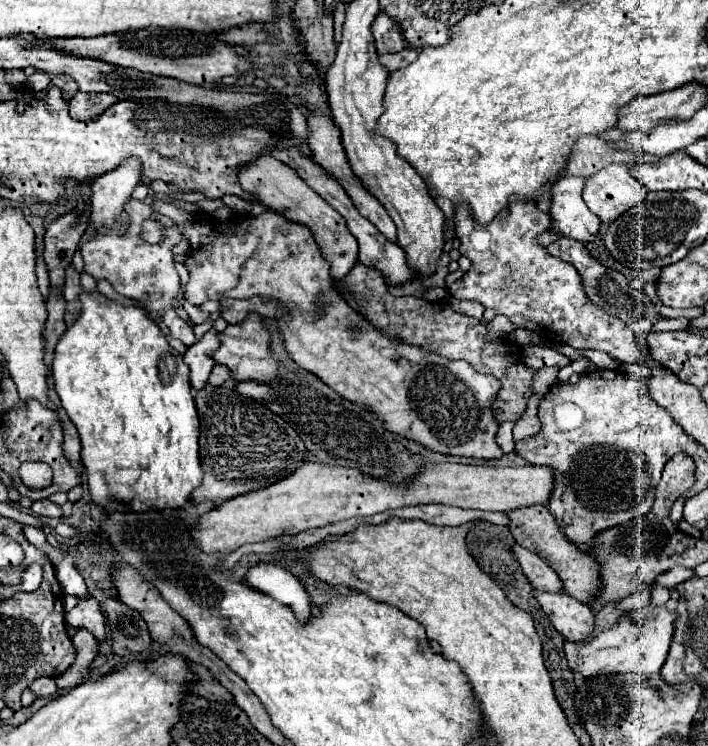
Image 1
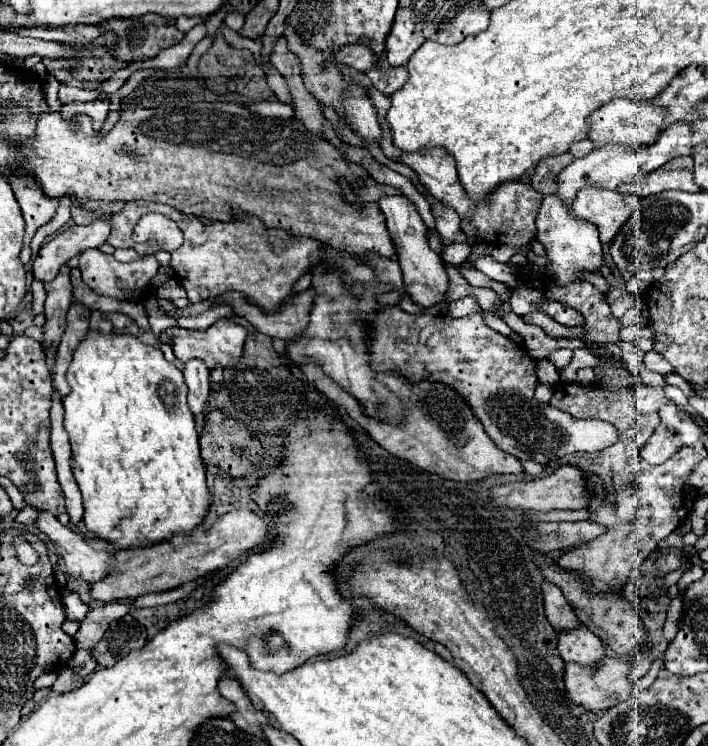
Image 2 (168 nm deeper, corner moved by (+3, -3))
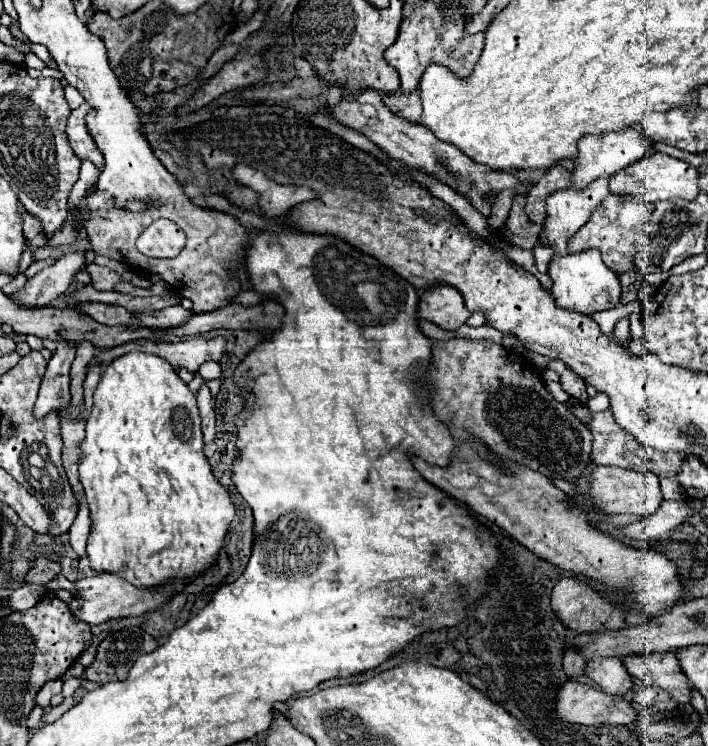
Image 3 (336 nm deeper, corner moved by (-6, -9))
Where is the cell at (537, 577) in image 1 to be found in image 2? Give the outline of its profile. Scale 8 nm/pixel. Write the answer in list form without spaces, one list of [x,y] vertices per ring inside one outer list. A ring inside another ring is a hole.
[[[544,582],[544,606],[546,606],[546,618],[550,620],[552,628],[556,632],[570,632],[578,628],[578,618],[570,604],[566,602],[564,594],[550,582]]]

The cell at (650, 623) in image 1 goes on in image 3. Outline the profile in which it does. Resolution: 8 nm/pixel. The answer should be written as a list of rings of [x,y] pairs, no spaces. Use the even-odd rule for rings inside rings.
[[[565,682],[557,694],[557,714],[565,722],[601,726],[631,726],[637,718],[635,710],[623,696],[611,696],[597,686],[581,682]]]

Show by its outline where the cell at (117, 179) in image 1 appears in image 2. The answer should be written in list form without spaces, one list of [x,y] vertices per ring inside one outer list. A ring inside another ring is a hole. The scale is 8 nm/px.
[[[98,212],[98,218],[90,226],[72,226],[70,230],[58,234],[46,242],[32,262],[32,276],[40,282],[50,282],[56,278],[60,268],[84,252],[86,248],[98,248],[106,242],[110,234],[110,214]]]

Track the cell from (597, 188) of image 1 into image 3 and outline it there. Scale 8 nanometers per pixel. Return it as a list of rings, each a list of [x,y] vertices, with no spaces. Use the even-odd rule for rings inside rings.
[[[609,194],[601,206],[591,214],[589,222],[583,224],[583,228],[569,240],[569,252],[581,252],[587,248],[599,248],[603,254],[603,262],[617,274],[627,272],[629,268],[633,268],[633,256],[637,252],[637,234],[641,232],[641,228],[645,226],[645,222],[649,220],[649,212],[653,210],[651,204],[635,200],[635,198],[627,198],[627,196],[617,196],[617,194]]]

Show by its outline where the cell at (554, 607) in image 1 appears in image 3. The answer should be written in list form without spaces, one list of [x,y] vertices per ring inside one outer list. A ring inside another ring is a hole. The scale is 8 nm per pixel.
[[[595,656],[595,660],[587,660],[585,666],[585,674],[605,692],[611,694],[627,694],[633,686],[629,672],[625,670],[621,660],[615,658],[603,658],[603,656]]]

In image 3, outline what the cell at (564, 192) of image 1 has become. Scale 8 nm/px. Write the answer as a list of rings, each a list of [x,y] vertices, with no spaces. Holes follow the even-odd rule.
[[[591,248],[589,252],[577,252],[577,254],[553,254],[553,260],[549,264],[549,276],[553,278],[553,298],[557,306],[567,310],[577,310],[581,314],[591,314],[597,310],[609,310],[619,302],[621,296],[621,284],[615,272],[609,272],[609,268],[603,264],[599,250]]]

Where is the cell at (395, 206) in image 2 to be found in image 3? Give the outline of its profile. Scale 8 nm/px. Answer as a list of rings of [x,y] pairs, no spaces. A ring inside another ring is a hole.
[[[435,284],[429,290],[421,290],[417,314],[445,330],[455,330],[469,318],[461,292],[449,284]]]

